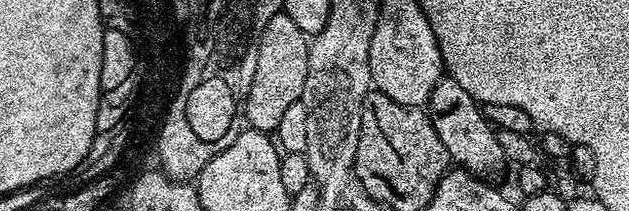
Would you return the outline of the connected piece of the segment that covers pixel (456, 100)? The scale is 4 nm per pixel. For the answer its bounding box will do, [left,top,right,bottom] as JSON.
[428,78,508,180]

